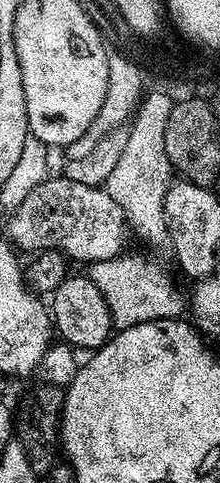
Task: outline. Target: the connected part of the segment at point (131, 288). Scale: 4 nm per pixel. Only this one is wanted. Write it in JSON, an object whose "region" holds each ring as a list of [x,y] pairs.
{"region":[[[127,258],[123,262],[123,270],[107,269],[111,268],[95,268],[89,275],[101,290],[111,313],[111,321],[119,330],[133,328],[133,324],[145,324],[158,318],[178,318],[184,313],[184,301],[182,304],[178,292],[171,287],[170,280],[153,263],[146,262],[143,258]]]}

